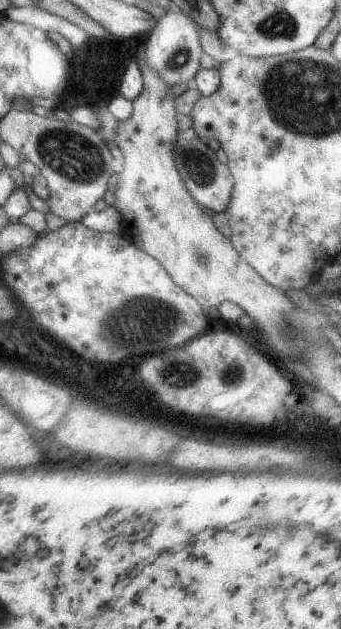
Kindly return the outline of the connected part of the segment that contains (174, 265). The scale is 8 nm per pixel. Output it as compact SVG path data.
M146 34L142 48L138 48L138 54L134 56L141 66L143 89L133 100L132 116L118 123L114 142L124 152L124 168L118 176L118 190L114 193L116 196L114 207L122 215L124 230L128 230L128 238L136 243L138 248L153 256L166 269L172 280L193 296L205 309L211 306L219 307L224 301L235 302L244 309L248 316L254 318L260 330L276 338L284 338L286 332L291 332L288 328L287 313L296 308L294 302L281 288L266 282L264 277L236 252L232 241L216 228L212 213L192 198L178 170L175 144L181 138L181 131L178 130L178 121L181 116L174 107L176 96L168 94L167 82L147 61L145 50L148 37L149 34Z

